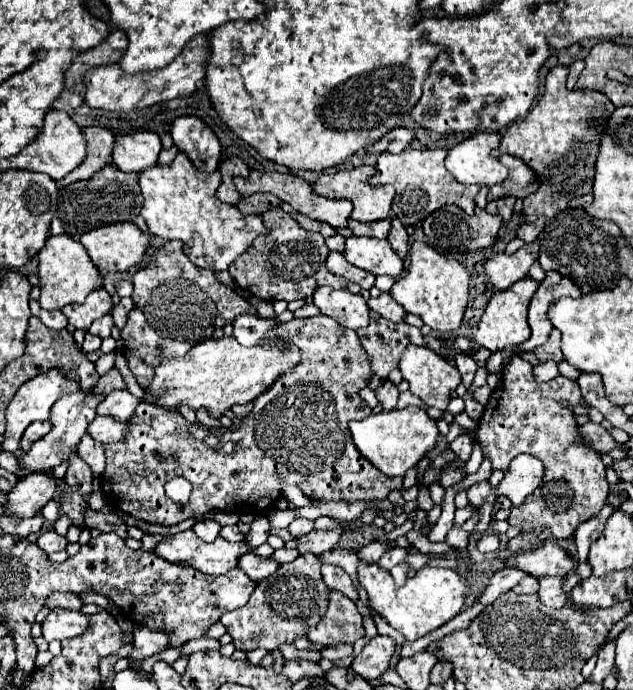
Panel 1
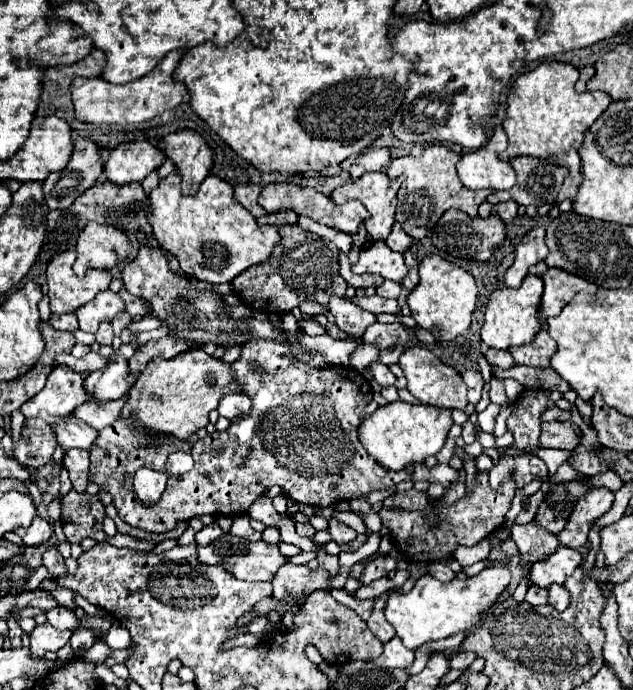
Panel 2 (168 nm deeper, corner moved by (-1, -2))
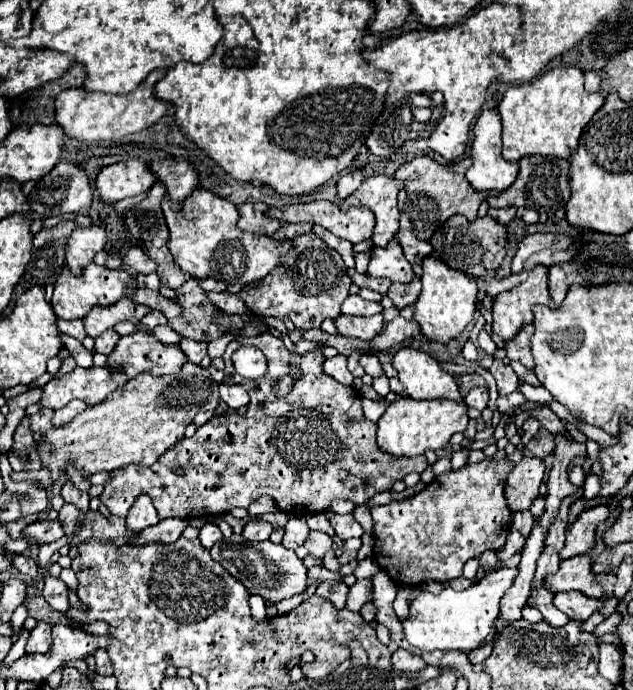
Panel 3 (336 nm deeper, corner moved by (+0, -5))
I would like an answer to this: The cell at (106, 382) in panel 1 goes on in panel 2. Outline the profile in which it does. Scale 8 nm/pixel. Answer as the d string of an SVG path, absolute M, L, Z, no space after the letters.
M166 337L166 339L160 339L160 341L148 341L146 345L142 345L134 355L132 359L128 359L130 363L130 371L134 375L140 375L142 369L148 365L150 359L154 357L166 357L166 359L174 359L176 355L184 353L192 349L192 343L188 339L178 339L178 337Z

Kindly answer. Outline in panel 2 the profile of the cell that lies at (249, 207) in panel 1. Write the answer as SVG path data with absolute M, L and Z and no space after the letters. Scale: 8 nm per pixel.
M282 209L282 211L278 211L278 213L266 215L266 217L264 217L264 221L266 221L266 219L268 219L268 223L270 223L270 225L276 225L276 227L298 223L298 215L296 215L294 211L288 211L288 209Z

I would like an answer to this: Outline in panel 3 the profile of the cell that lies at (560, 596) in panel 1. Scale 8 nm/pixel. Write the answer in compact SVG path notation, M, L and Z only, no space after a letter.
M557 592L555 598L553 598L553 606L561 612L565 612L571 620L587 620L593 612L601 612L605 616L609 616L617 602L615 598L607 598L603 602L599 600L593 600L593 598L587 598L585 594L579 594L579 592Z

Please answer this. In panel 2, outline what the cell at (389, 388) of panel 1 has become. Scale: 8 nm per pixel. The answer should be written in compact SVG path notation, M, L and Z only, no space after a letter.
M374 361L374 363L370 363L368 369L370 369L372 377L374 377L382 387L390 387L390 385L394 385L396 377L394 377L394 373L392 373L382 361Z

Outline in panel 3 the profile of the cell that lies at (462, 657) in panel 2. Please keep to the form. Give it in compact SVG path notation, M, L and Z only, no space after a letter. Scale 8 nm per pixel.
M483 644L470 651L467 656L472 664L483 663L492 653L492 646L490 644Z

